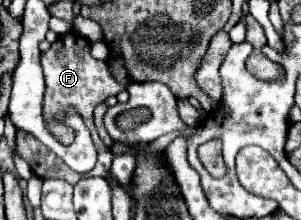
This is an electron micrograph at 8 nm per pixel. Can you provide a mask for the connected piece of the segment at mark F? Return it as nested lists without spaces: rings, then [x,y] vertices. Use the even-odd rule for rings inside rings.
[[[69,29],[65,35],[57,37],[57,41],[51,45],[51,49],[47,53],[41,53],[41,67],[43,67],[43,73],[45,73],[45,95],[43,95],[43,117],[45,117],[45,123],[51,123],[51,121],[63,121],[65,119],[65,113],[69,107],[73,107],[85,121],[87,129],[91,131],[91,136],[97,153],[99,153],[99,161],[97,161],[93,171],[89,173],[91,177],[99,175],[99,177],[105,177],[109,167],[111,167],[111,151],[103,145],[103,141],[99,139],[97,135],[97,129],[93,125],[93,109],[103,103],[109,95],[117,95],[121,93],[125,87],[113,77],[113,71],[111,71],[111,65],[109,61],[97,61],[89,55],[87,51],[89,43],[73,29]]]

